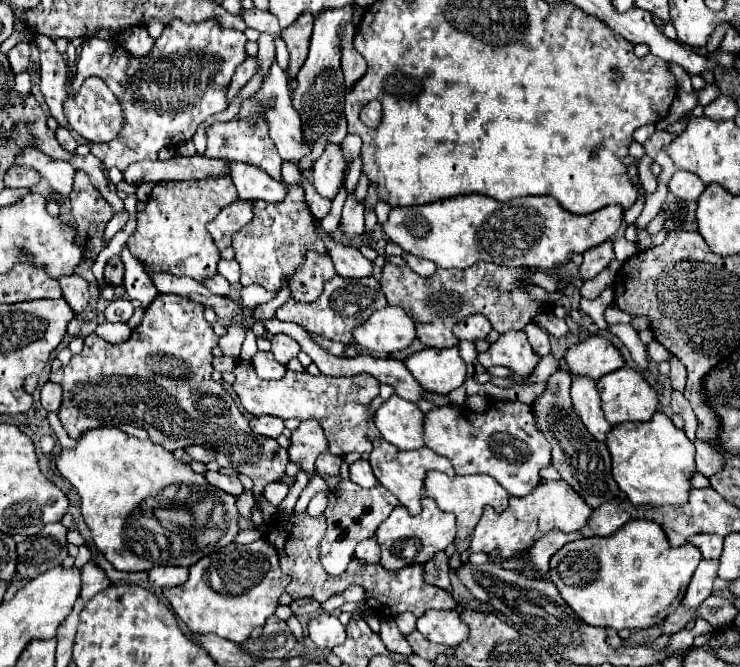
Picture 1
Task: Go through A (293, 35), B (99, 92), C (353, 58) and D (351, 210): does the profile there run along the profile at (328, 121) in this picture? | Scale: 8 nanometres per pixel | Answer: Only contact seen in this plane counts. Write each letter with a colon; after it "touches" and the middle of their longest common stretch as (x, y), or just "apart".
A: touches (308, 47)
B: apart
C: touches (341, 54)
D: apart

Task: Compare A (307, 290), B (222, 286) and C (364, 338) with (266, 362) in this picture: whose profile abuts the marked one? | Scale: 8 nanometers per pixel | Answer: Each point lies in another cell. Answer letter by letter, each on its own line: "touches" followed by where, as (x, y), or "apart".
A: apart
B: apart
C: apart

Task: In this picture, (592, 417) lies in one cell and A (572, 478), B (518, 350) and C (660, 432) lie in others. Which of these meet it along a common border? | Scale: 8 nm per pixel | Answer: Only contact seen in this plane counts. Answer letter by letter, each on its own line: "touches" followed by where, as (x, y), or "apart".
A: touches (580, 417)
B: apart
C: touches (608, 433)

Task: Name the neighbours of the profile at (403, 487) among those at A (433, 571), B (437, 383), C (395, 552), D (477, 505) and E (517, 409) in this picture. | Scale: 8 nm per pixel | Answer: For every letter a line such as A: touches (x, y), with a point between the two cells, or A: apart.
A: apart
B: apart
C: touches (408, 510)
D: touches (435, 470)
E: touches (442, 456)

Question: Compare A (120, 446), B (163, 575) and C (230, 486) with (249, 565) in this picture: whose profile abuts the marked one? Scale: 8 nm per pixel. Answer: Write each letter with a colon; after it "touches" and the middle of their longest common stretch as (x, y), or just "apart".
A: touches (211, 554)
B: touches (178, 584)
C: apart

